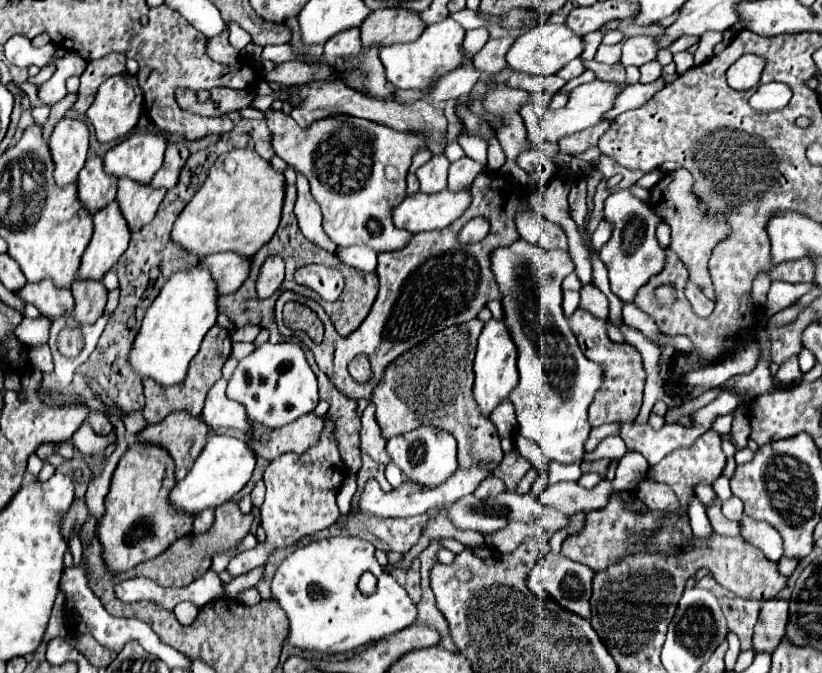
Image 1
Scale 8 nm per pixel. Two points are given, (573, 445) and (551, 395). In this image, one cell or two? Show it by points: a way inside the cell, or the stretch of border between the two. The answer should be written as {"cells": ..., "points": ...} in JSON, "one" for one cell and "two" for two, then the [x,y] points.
{"cells":"one","points":[[553,420]]}

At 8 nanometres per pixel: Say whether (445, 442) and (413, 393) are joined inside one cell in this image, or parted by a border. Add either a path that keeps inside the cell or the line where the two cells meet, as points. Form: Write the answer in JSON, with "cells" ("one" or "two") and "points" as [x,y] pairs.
{"cells":"two","points":[[386,440],[392,439],[397,435],[409,433],[409,431],[414,431],[417,427],[424,424],[449,431]]}

